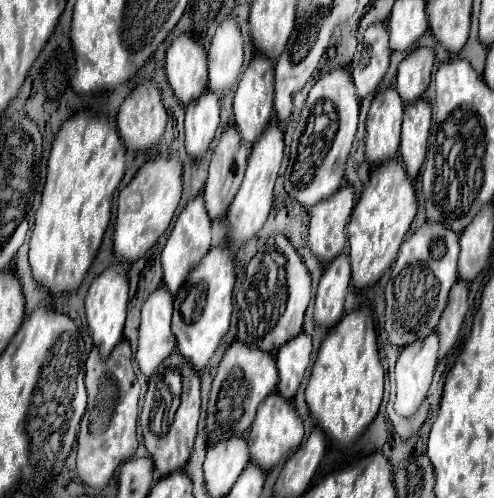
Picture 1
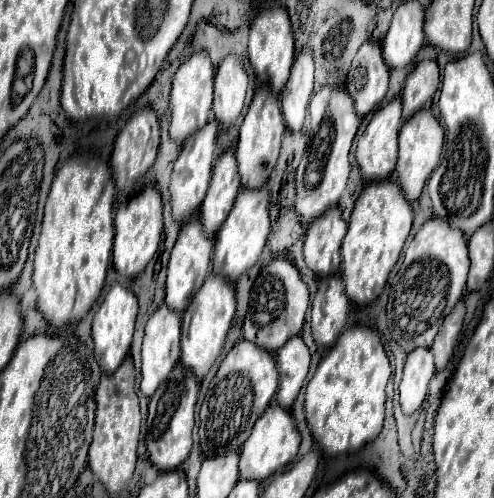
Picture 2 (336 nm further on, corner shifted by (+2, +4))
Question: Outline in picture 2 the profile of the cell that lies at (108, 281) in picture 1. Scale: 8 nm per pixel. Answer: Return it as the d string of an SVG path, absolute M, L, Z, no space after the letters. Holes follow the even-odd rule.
M114 284L108 290L108 294L104 296L104 302L100 304L100 310L94 314L94 322L92 322L94 352L96 352L98 364L102 366L104 372L112 374L122 364L122 360L128 356L130 342L134 336L136 316L138 316L138 300L136 300L134 292L124 288L122 284Z

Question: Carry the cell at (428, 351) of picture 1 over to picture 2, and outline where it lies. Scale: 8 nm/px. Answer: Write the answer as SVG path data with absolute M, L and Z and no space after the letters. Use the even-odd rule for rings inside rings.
M418 348L408 354L400 380L400 406L404 414L414 414L426 398L428 382L434 376L434 358L428 348Z

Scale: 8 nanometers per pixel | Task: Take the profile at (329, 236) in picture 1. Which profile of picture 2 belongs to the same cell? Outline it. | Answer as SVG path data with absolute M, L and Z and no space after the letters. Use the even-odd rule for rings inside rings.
M334 208L322 214L318 222L312 222L310 230L306 232L304 260L318 278L336 274L340 270L340 246L346 230L348 224L342 220L340 208Z

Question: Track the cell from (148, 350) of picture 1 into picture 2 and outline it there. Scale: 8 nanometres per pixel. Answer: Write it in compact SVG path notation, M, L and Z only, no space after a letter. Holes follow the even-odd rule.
M162 304L148 320L142 344L140 390L150 398L180 358L180 314Z

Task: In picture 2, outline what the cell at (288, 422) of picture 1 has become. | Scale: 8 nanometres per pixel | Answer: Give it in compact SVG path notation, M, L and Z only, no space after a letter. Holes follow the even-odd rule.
M272 402L266 408L266 412L262 414L262 418L258 418L250 438L242 446L240 478L258 480L258 482L266 480L278 468L282 468L282 466L286 466L286 464L290 464L294 460L294 456L298 454L298 446L300 446L300 434L296 430L292 414L288 410L284 410L282 406L278 406L276 402Z

